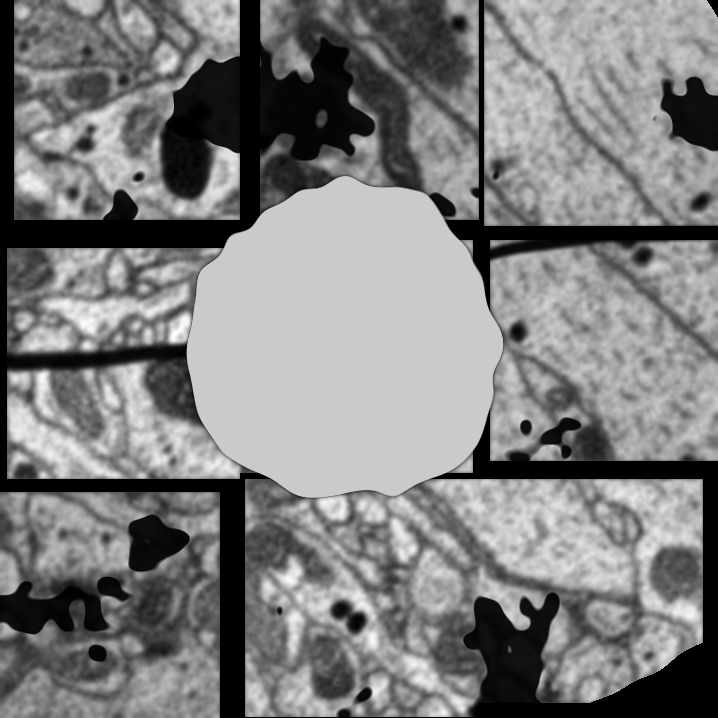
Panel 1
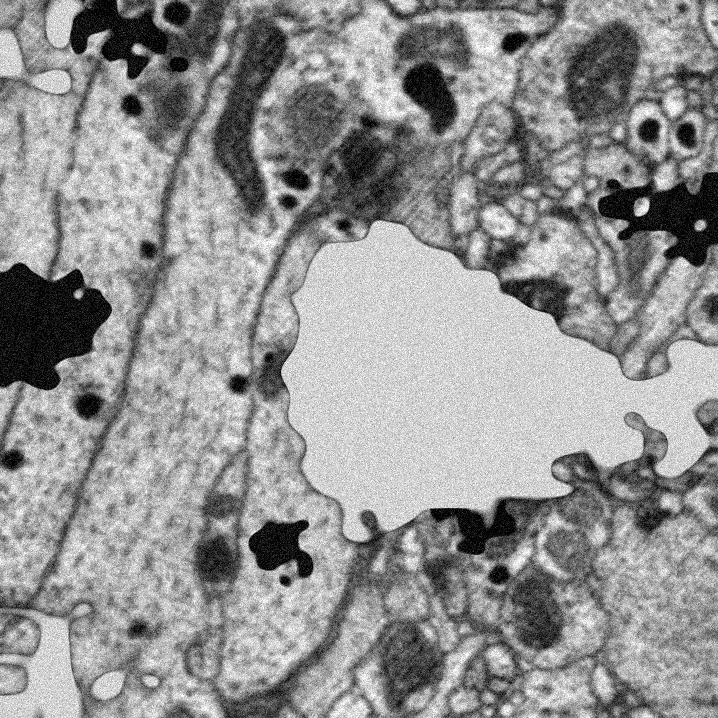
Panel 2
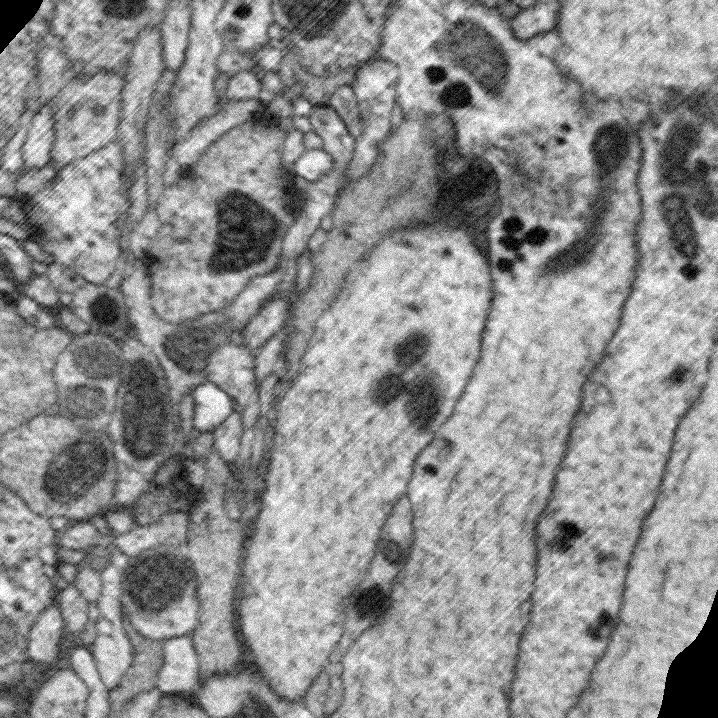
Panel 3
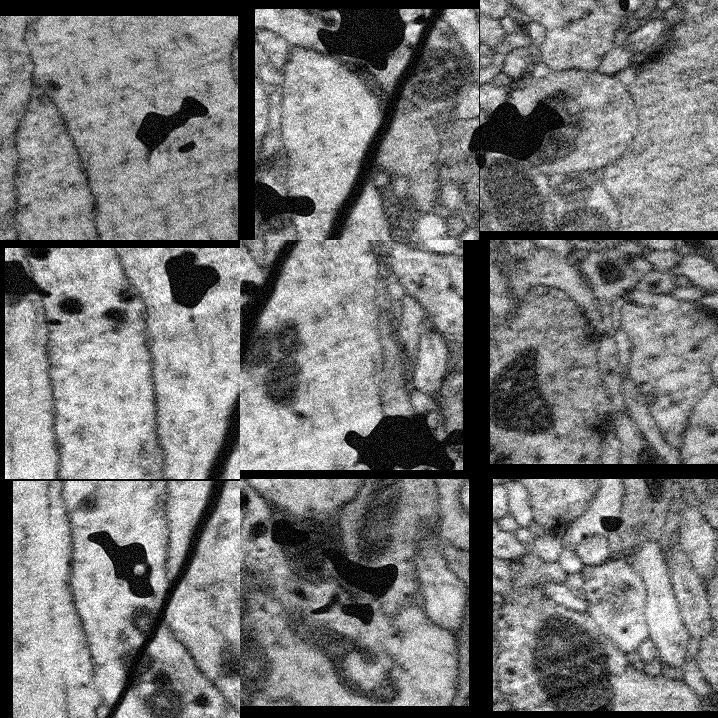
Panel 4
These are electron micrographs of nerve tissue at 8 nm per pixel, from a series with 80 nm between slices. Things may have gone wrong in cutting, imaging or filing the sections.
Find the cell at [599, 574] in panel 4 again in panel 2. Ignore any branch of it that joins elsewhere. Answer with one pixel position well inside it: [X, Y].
[649, 127]

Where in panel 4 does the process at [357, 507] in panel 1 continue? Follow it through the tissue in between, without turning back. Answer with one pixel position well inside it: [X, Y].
[431, 230]

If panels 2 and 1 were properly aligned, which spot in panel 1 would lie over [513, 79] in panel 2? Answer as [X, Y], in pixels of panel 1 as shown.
[105, 179]

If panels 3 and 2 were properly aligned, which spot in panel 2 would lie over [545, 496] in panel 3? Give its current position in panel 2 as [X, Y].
[127, 372]

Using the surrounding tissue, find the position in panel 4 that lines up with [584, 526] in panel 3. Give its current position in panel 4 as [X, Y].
[104, 326]

